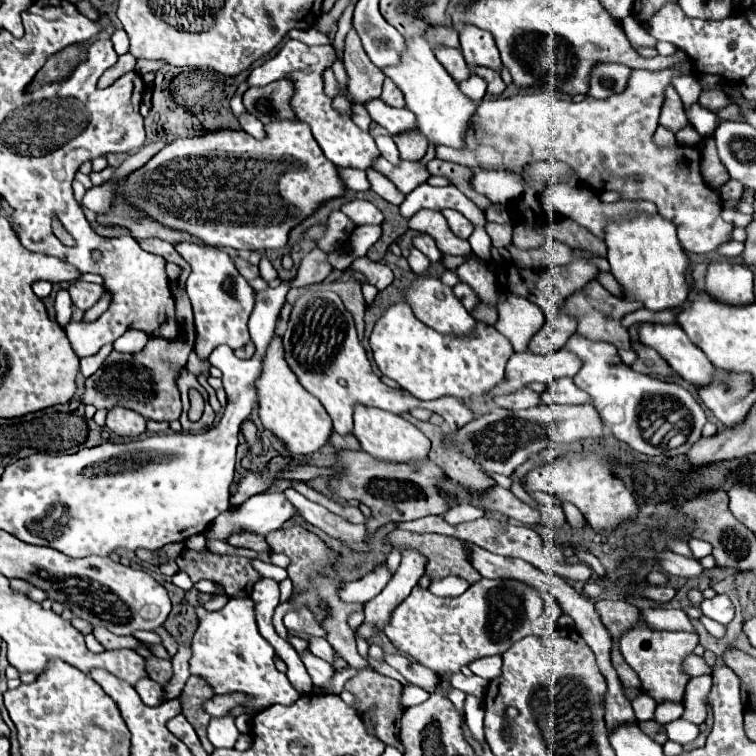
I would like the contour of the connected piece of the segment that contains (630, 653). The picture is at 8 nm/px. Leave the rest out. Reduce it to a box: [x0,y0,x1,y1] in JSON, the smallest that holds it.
[618,619,698,703]

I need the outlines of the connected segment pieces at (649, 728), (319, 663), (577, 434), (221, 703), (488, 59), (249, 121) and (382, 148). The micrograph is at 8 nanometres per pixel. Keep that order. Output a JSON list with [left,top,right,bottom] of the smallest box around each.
[[638,721,668,745],[300,653,334,687],[550,403,604,443],[202,693,246,717],[460,23,500,69],[238,113,264,139],[374,135,400,163]]

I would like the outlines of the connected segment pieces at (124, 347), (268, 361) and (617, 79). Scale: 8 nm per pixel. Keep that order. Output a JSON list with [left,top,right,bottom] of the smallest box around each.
[[114,331,148,353],[256,335,332,455],[590,63,632,99]]

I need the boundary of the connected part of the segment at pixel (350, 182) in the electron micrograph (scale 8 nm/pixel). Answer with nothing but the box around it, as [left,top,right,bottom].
[338,169,370,191]

